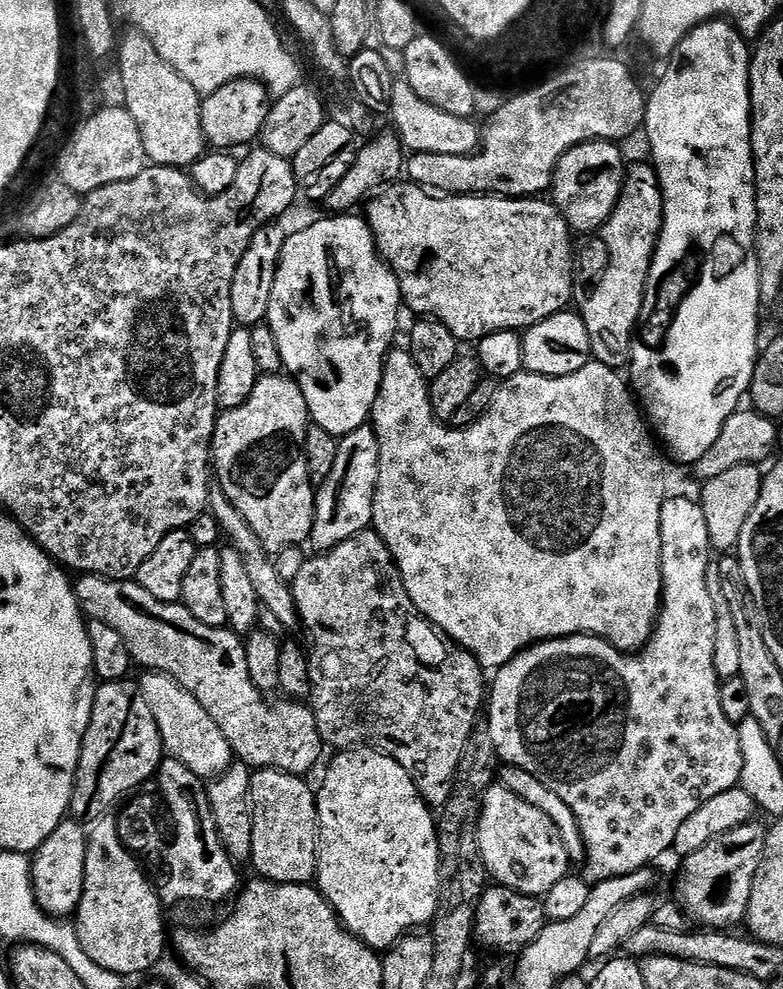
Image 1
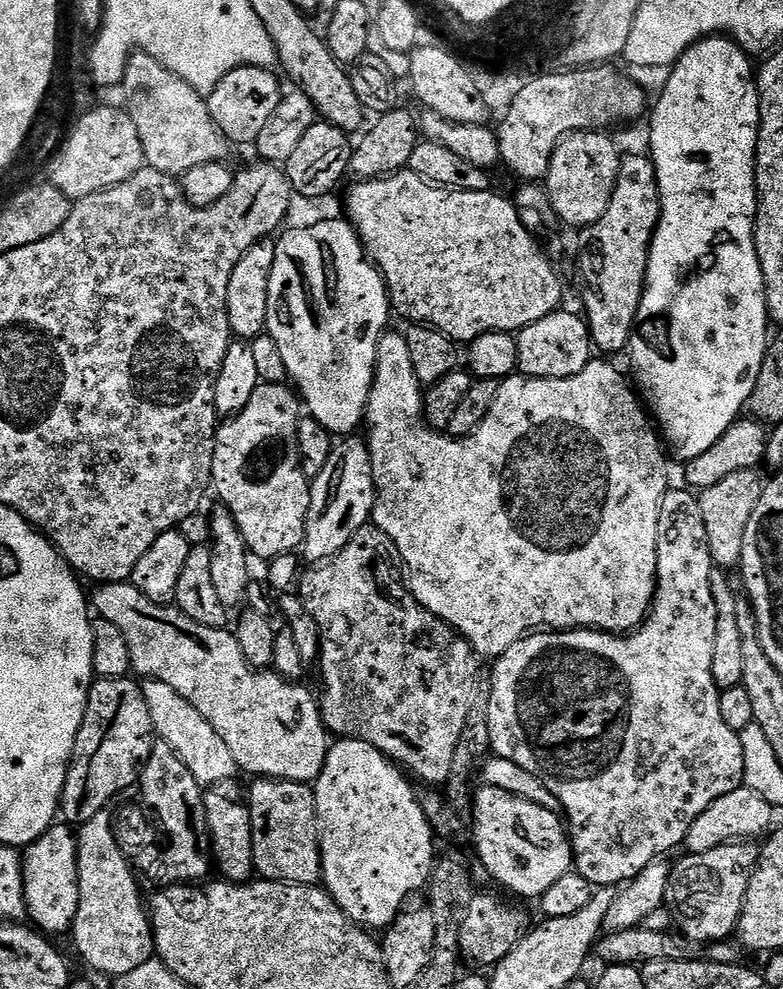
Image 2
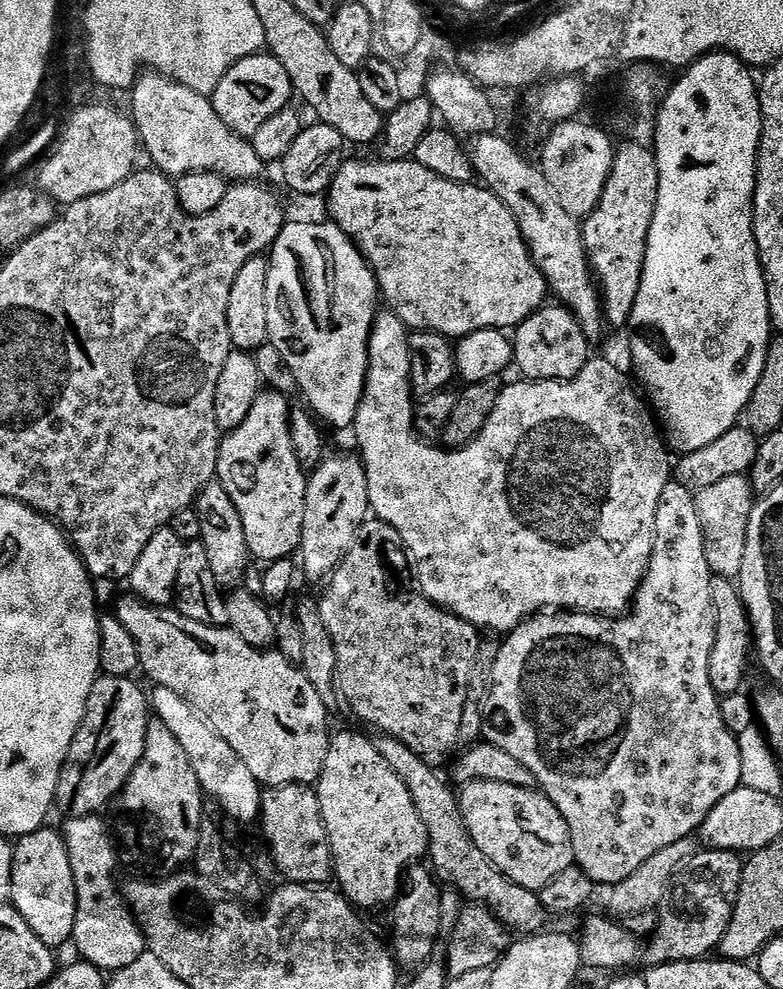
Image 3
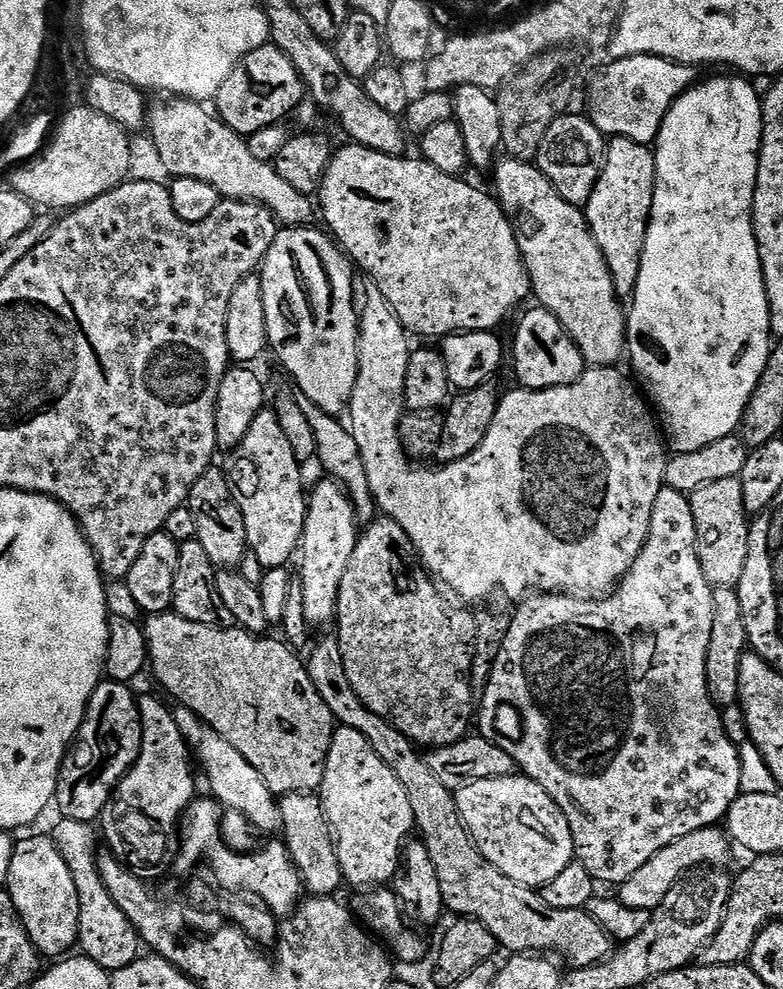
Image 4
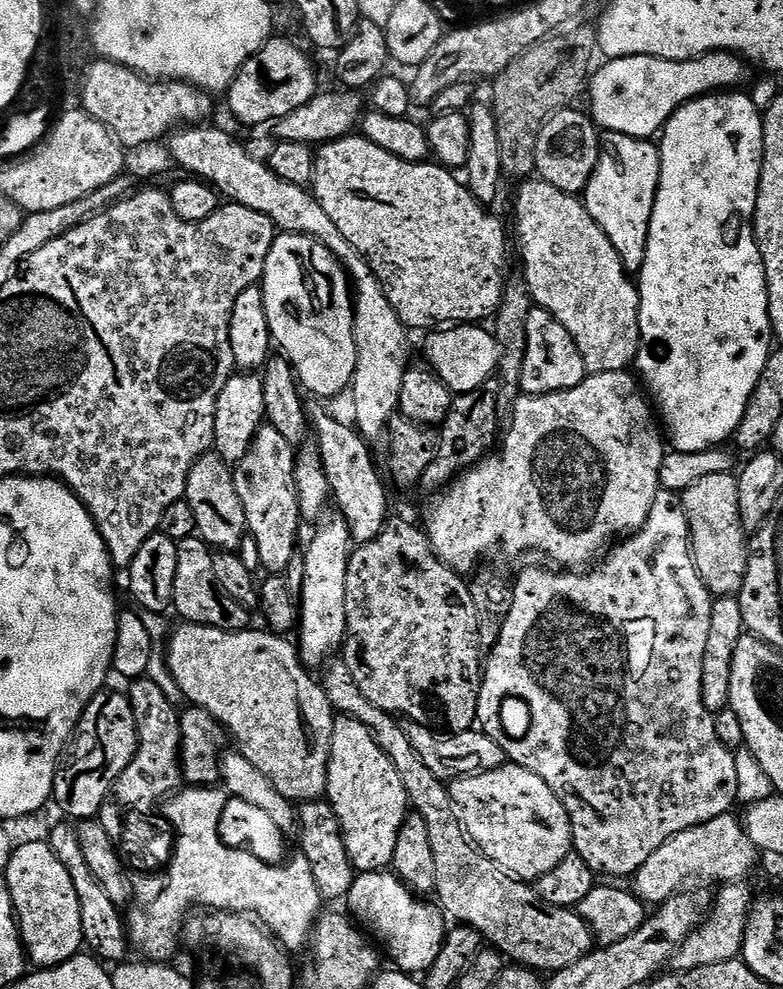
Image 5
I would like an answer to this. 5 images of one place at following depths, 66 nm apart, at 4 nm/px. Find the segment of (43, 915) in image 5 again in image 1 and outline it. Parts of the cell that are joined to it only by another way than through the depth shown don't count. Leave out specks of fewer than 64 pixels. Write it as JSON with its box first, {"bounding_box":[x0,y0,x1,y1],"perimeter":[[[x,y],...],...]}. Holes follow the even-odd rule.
{"bounding_box":[32,818,88,918],"perimeter":[[[66,818],[38,846],[32,861],[32,889],[38,906],[47,916],[68,918],[82,902],[82,886],[86,882],[86,846],[88,834],[85,825],[79,820]]]}

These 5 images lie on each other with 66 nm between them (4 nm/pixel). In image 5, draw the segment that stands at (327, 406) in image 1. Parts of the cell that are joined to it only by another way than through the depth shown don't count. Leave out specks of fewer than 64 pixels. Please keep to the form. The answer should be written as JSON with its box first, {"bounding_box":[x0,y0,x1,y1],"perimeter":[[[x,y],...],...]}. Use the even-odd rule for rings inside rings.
{"bounding_box":[262,235,356,398],"perimeter":[[[277,235],[262,281],[272,339],[287,356],[305,393],[329,398],[347,389],[356,369],[350,281],[339,260],[308,236]]]}

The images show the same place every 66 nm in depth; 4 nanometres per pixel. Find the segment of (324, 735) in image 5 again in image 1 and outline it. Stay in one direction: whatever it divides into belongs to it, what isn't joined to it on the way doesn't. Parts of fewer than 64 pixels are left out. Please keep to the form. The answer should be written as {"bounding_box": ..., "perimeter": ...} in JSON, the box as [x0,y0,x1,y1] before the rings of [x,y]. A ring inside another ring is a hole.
{"bounding_box":[75,575,322,776],"perimeter":[[[81,575],[75,581],[76,597],[80,603],[80,609],[84,612],[88,620],[101,620],[110,626],[114,626],[114,630],[118,630],[118,634],[122,634],[122,642],[126,642],[126,650],[132,656],[133,661],[137,665],[141,664],[141,669],[150,672],[163,672],[166,676],[174,677],[180,684],[181,688],[185,688],[190,694],[194,694],[194,698],[198,698],[198,702],[202,706],[202,710],[206,710],[206,714],[210,714],[210,718],[214,718],[214,722],[218,726],[218,730],[222,730],[222,734],[226,734],[226,742],[230,742],[233,757],[239,763],[248,765],[249,769],[258,768],[276,768],[280,772],[288,772],[291,776],[304,776],[315,766],[320,760],[320,748],[322,749],[322,741],[318,734],[318,728],[314,722],[314,714],[311,707],[307,703],[297,702],[287,698],[280,698],[277,704],[267,704],[265,697],[254,686],[254,682],[250,682],[250,674],[246,670],[246,654],[241,637],[237,633],[229,630],[227,627],[211,628],[210,626],[202,626],[202,622],[198,622],[198,618],[194,618],[194,614],[190,614],[190,610],[184,608],[183,603],[163,604],[158,602],[158,598],[153,598],[150,594],[146,594],[146,590],[142,590],[142,586],[136,584],[135,579],[130,580],[108,580],[104,576],[86,576]]]}

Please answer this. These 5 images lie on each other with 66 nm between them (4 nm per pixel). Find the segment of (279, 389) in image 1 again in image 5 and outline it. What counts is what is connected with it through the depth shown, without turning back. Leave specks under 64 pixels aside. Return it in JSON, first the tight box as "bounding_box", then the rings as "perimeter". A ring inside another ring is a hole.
{"bounding_box":[232,427,302,574],"perimeter":[[[262,427],[254,438],[246,458],[234,465],[232,477],[246,510],[248,535],[258,544],[260,567],[268,574],[283,574],[290,565],[290,558],[297,554],[296,531],[302,525],[298,494],[296,493],[297,449],[278,430]]]}

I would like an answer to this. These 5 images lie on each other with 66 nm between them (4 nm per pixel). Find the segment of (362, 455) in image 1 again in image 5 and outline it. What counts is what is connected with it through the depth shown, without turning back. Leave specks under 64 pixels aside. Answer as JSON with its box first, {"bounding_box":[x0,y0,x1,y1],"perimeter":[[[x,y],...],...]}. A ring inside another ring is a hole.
{"bounding_box":[298,515,354,670],"perimeter":[[[325,515],[315,525],[315,528],[316,537],[309,542],[308,549],[304,548],[302,552],[305,558],[306,576],[298,603],[298,633],[300,632],[298,651],[300,663],[309,670],[323,669],[337,655],[338,649],[344,643],[344,637],[348,634],[346,626],[346,570],[348,569],[348,557],[354,551],[351,530],[347,528],[347,523],[341,515]]]}

